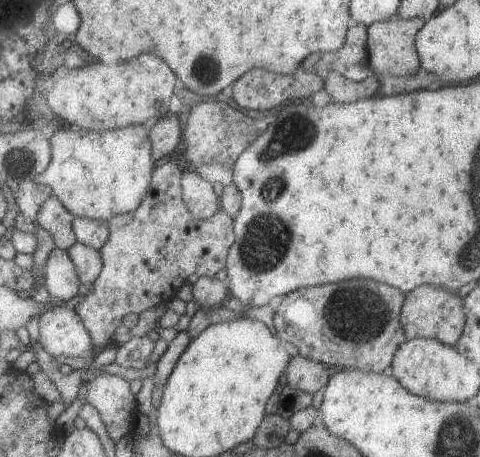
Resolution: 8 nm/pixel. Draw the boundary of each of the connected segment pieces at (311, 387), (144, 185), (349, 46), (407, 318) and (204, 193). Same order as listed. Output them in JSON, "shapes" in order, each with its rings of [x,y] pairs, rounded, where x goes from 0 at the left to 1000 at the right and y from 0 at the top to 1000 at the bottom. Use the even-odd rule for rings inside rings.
{"shapes":[[[[629,781],[606,783],[596,807],[598,845],[633,860],[658,860],[681,845],[688,827],[685,801],[677,794]]],[[[298,274],[229,289],[183,289],[154,276],[117,289],[108,315],[106,368],[77,398],[108,407],[158,475],[225,484],[233,473],[277,464],[306,431],[327,357],[317,346],[310,287]]],[[[746,48],[727,59],[710,109],[652,116],[633,127],[629,147],[671,171],[685,158],[700,158],[733,177],[758,177],[777,162],[767,127],[765,59]]],[[[883,621],[844,643],[833,696],[848,744],[885,737],[948,759],[967,726],[967,656],[954,639],[933,630]]],[[[402,370],[383,374],[377,394],[379,433],[408,477],[438,477],[458,455],[444,403],[421,389]]]]}

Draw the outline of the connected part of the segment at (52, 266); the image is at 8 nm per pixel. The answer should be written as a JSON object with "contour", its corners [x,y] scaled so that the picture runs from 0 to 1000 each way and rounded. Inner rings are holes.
{"contour":[[[119,540],[108,551],[98,595],[96,624],[106,646],[142,670],[160,670],[173,617],[142,545]]]}

